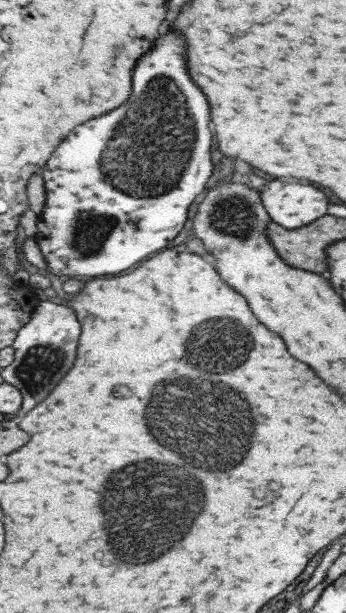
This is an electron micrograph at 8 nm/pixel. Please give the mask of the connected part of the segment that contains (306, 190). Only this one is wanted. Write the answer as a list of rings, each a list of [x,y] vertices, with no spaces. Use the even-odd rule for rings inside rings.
[[[281,179],[271,181],[263,187],[261,197],[265,197],[265,209],[275,223],[287,229],[297,229],[311,224],[325,215],[327,199],[321,191],[311,185],[285,183]]]

